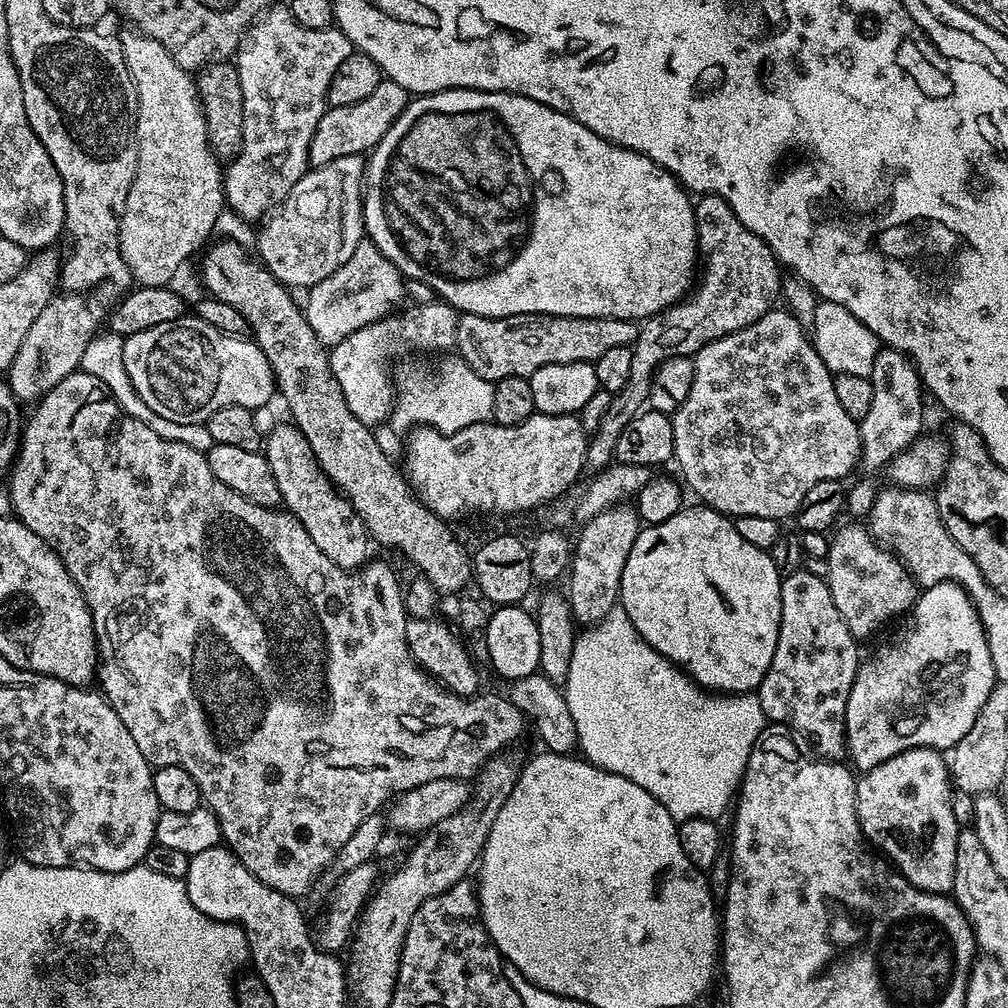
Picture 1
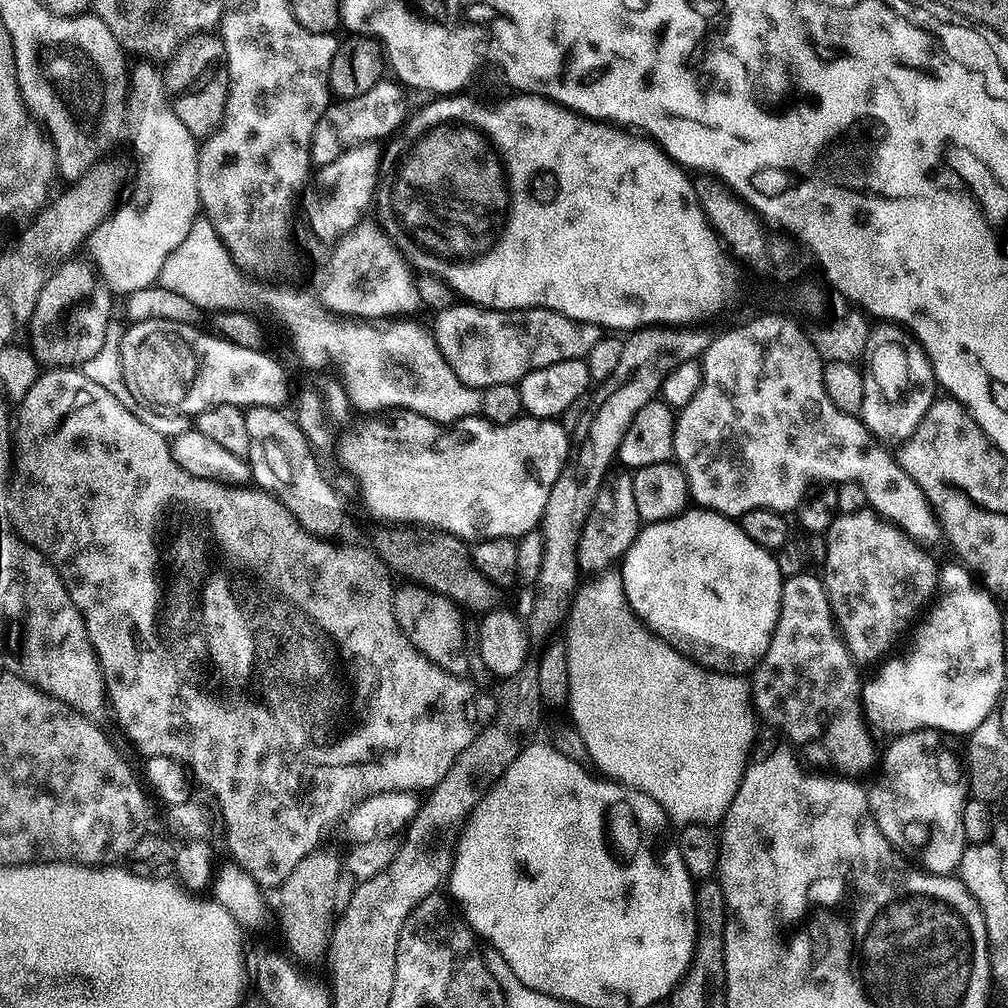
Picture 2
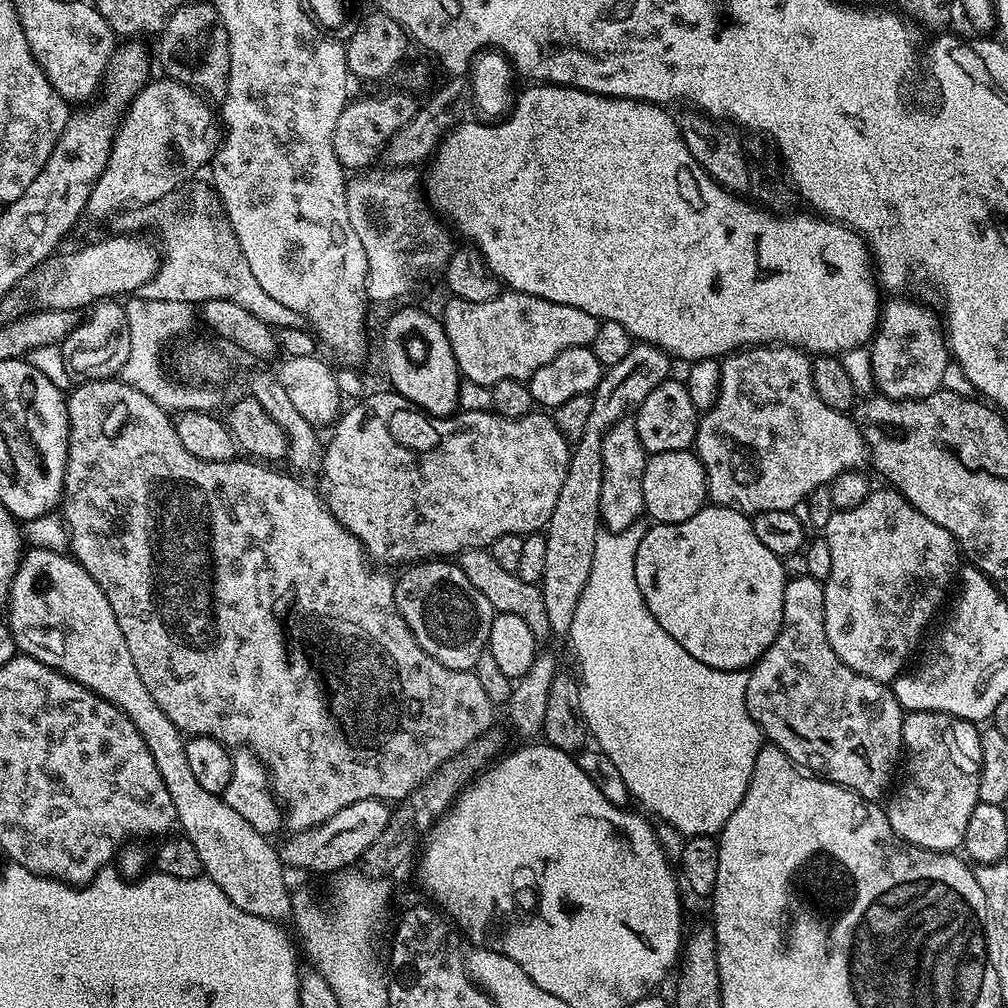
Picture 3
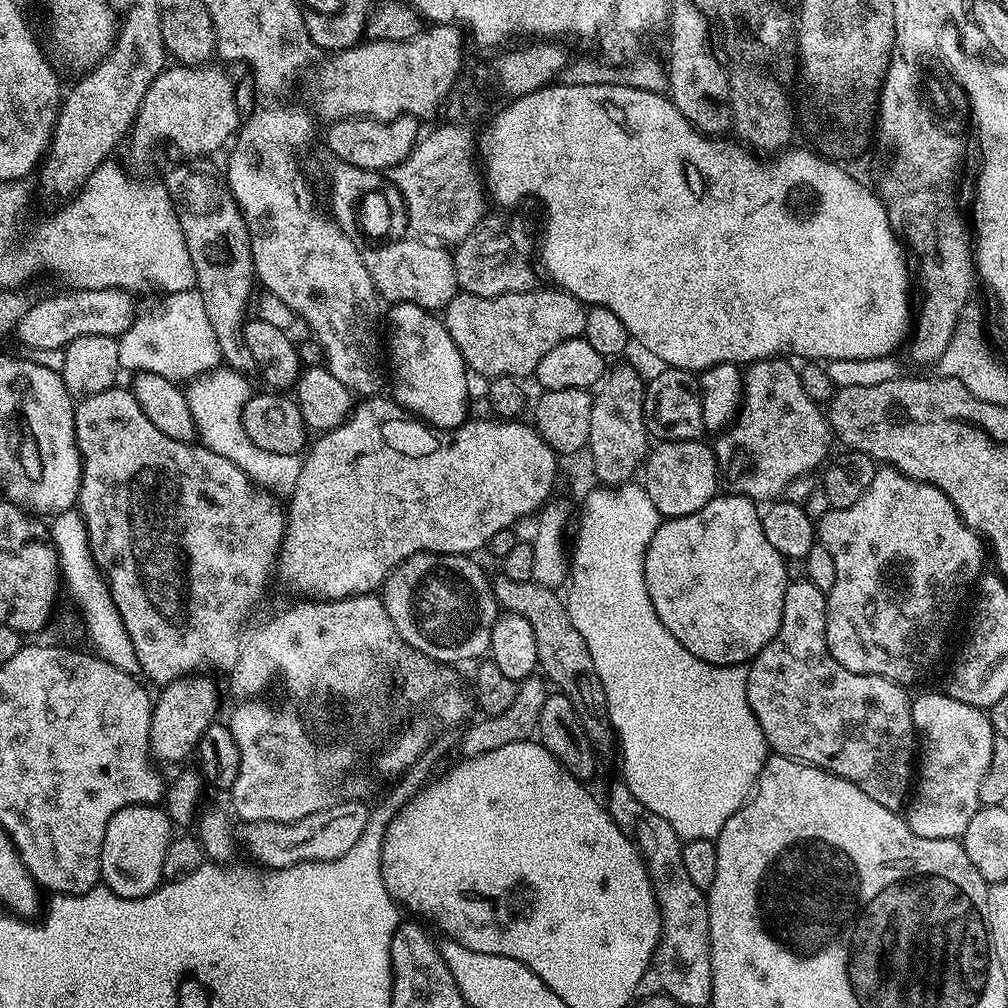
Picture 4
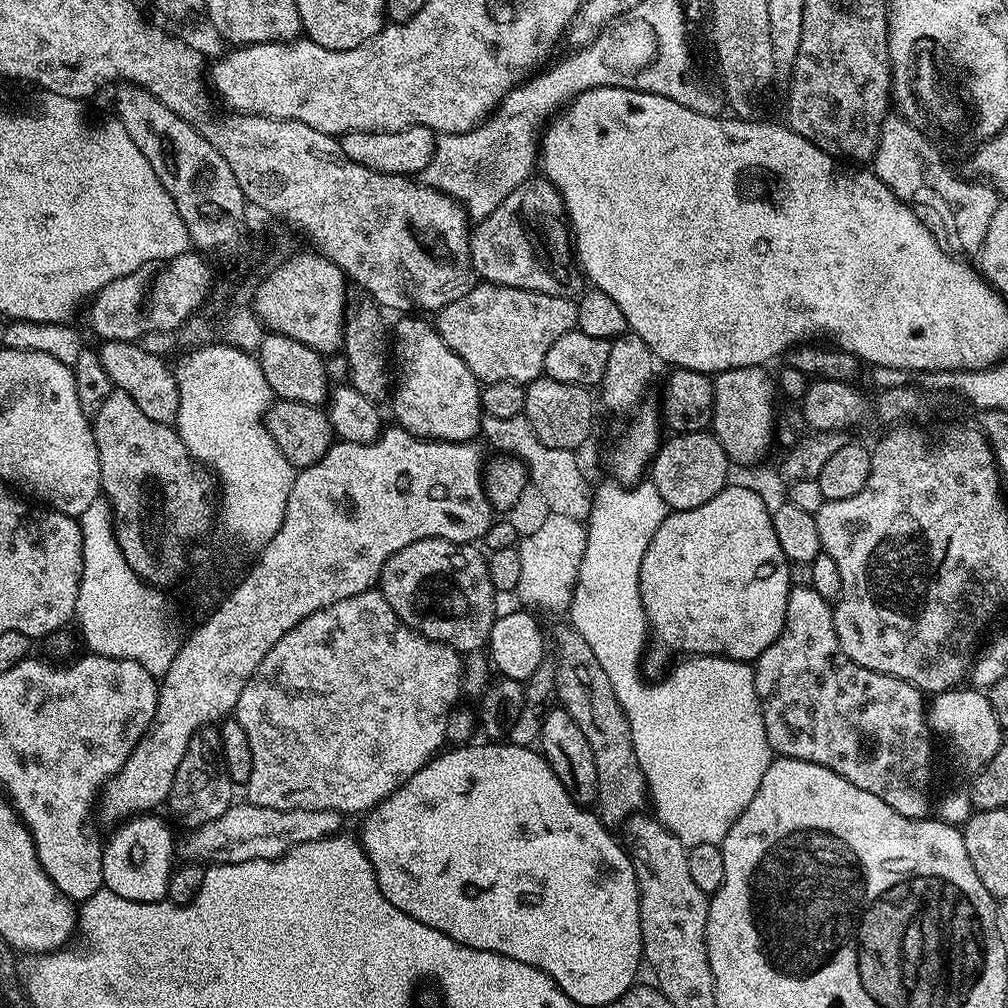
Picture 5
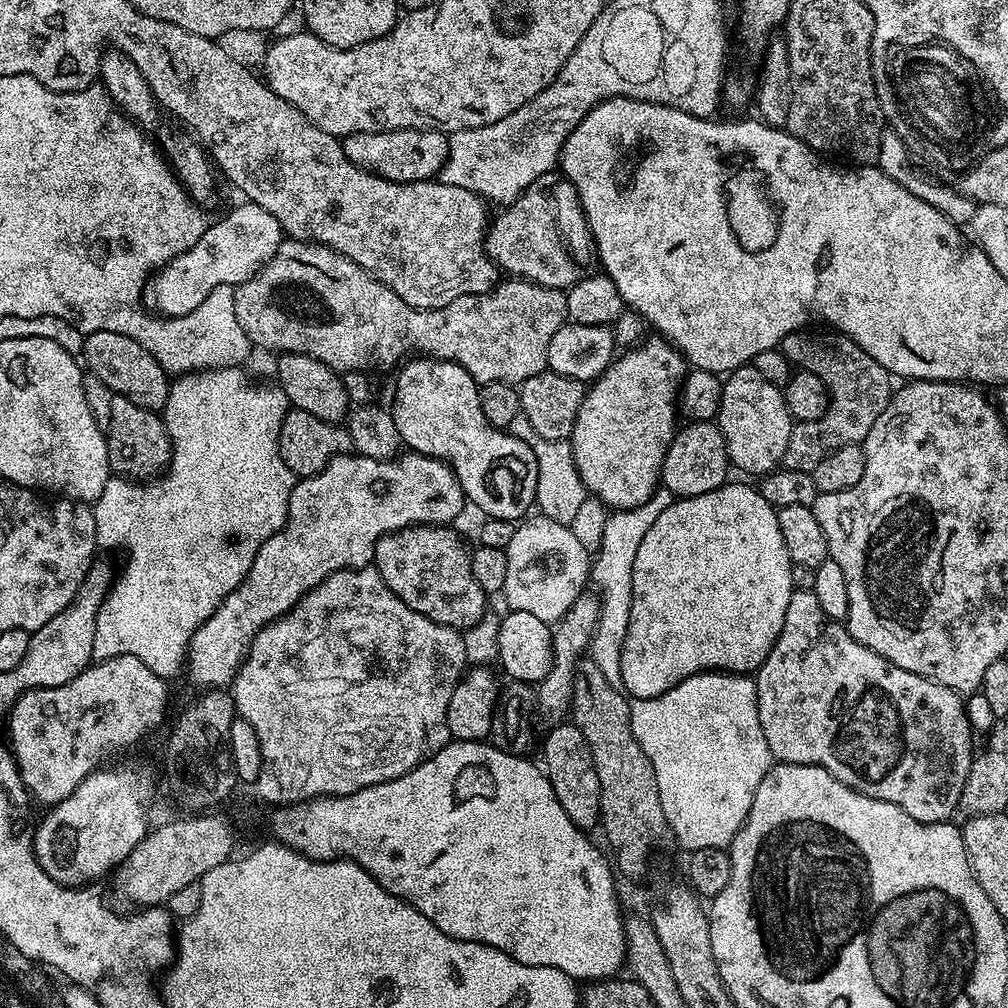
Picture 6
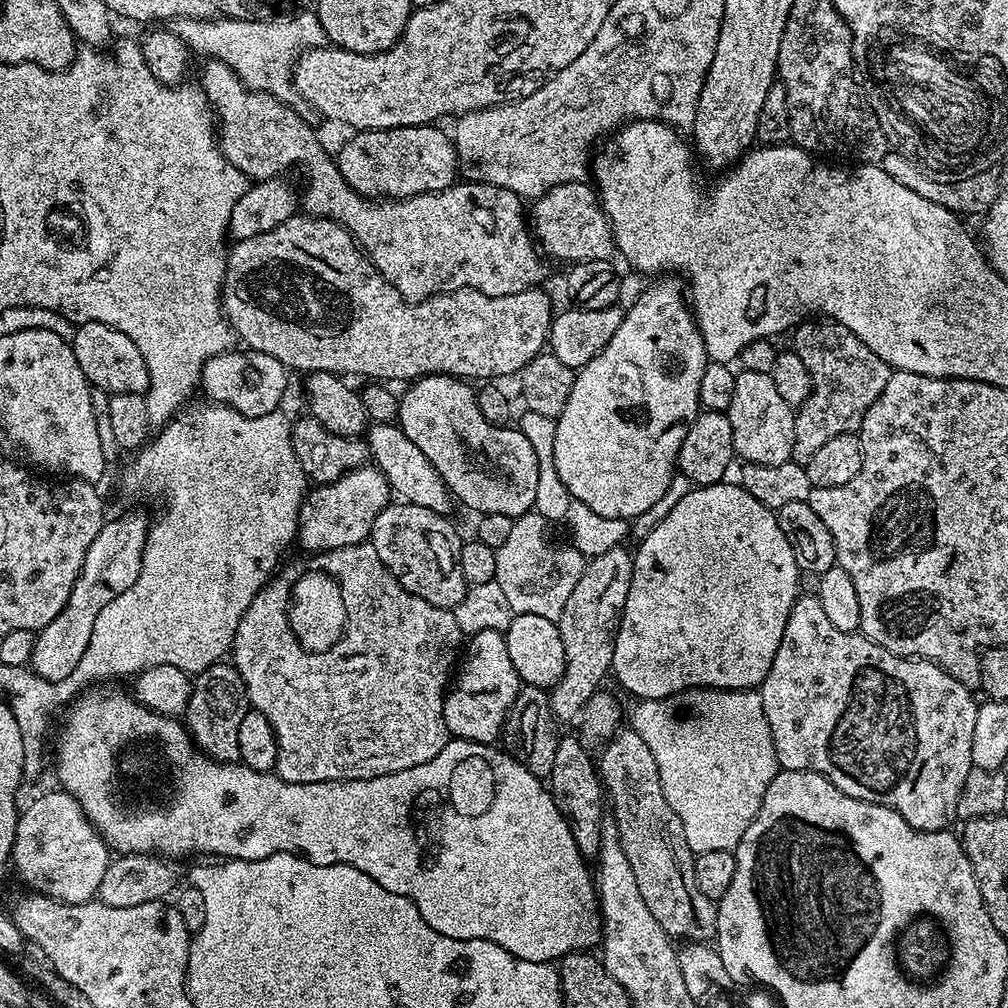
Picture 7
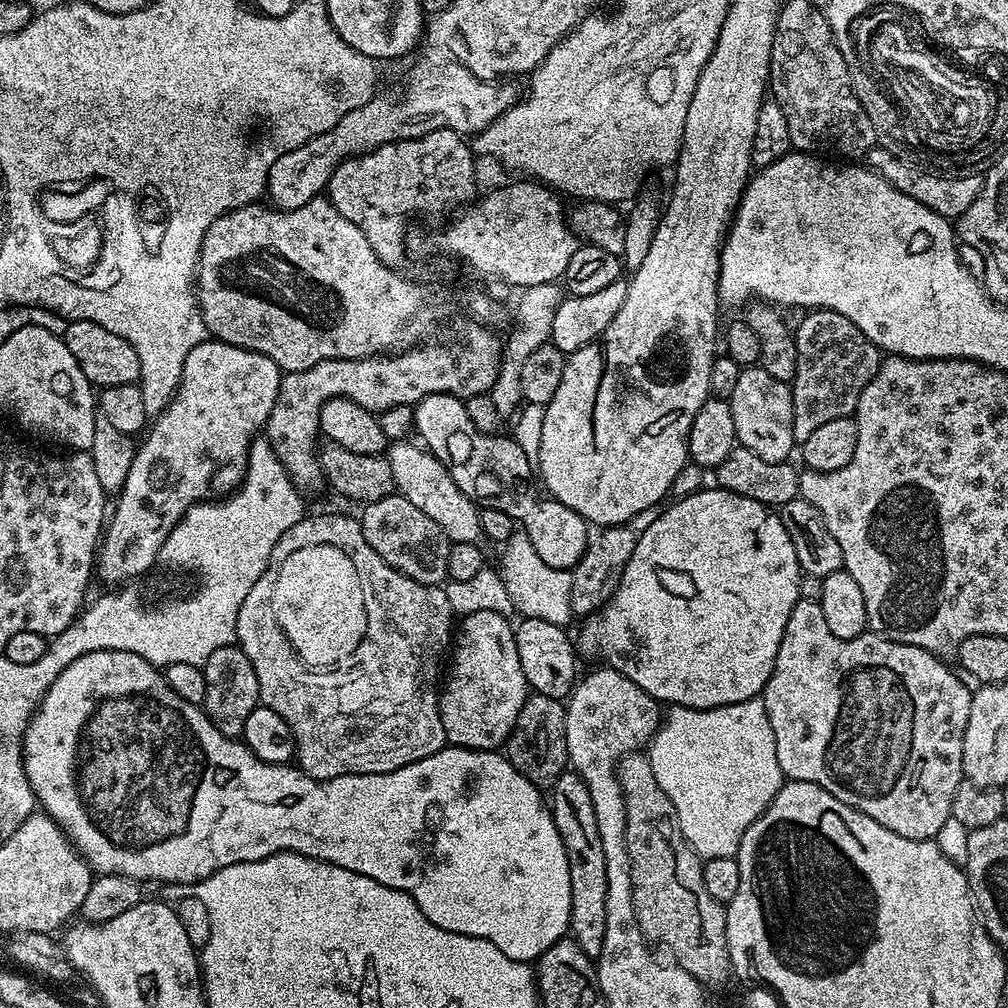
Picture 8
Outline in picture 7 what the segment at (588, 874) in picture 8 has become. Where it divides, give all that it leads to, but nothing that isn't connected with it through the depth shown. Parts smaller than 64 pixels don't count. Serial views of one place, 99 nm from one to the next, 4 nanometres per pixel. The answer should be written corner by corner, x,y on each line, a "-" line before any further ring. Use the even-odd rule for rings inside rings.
565,735
558,742
558,750
554,750
554,766
546,778
546,787
554,798
554,806
558,806
558,814
566,818
566,826
570,826
570,834
574,834
574,842
580,853
585,858
596,858
600,854
600,825
606,816
606,804
597,761
588,753
591,751
584,741
572,736

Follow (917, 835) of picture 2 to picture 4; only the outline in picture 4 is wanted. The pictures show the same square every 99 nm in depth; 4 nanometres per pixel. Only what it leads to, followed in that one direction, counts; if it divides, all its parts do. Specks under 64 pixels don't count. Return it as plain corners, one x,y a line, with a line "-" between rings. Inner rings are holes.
944,690
920,692
912,696
912,721
918,737
918,783
906,804
906,819
910,830
922,838
955,840
963,837
970,818
974,818
982,806
978,798
978,786
982,786
986,766
990,766
990,754
997,737
992,731
988,713
983,708
958,702
958,698
949,696

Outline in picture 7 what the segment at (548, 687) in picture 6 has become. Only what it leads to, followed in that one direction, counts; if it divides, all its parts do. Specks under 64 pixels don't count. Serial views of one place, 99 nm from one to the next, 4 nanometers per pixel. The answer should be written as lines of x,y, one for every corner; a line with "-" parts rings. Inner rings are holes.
617,546
605,553
589,559
582,570
582,578
574,585
574,594
566,598
566,606
562,606
562,614
558,621
562,634
562,650
566,650
566,666
560,681
548,692
550,710
557,721
575,721
586,702
595,692
601,691
604,675
612,671
614,646
616,645
616,629
620,627
620,616
626,606
626,594
630,594
630,578
632,577
633,553
623,546

